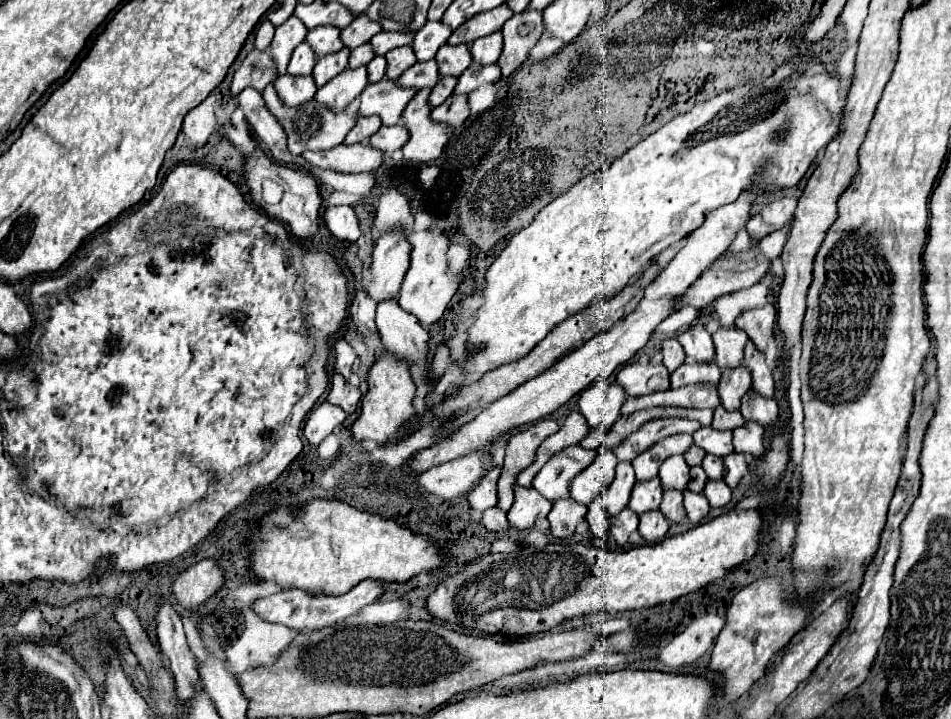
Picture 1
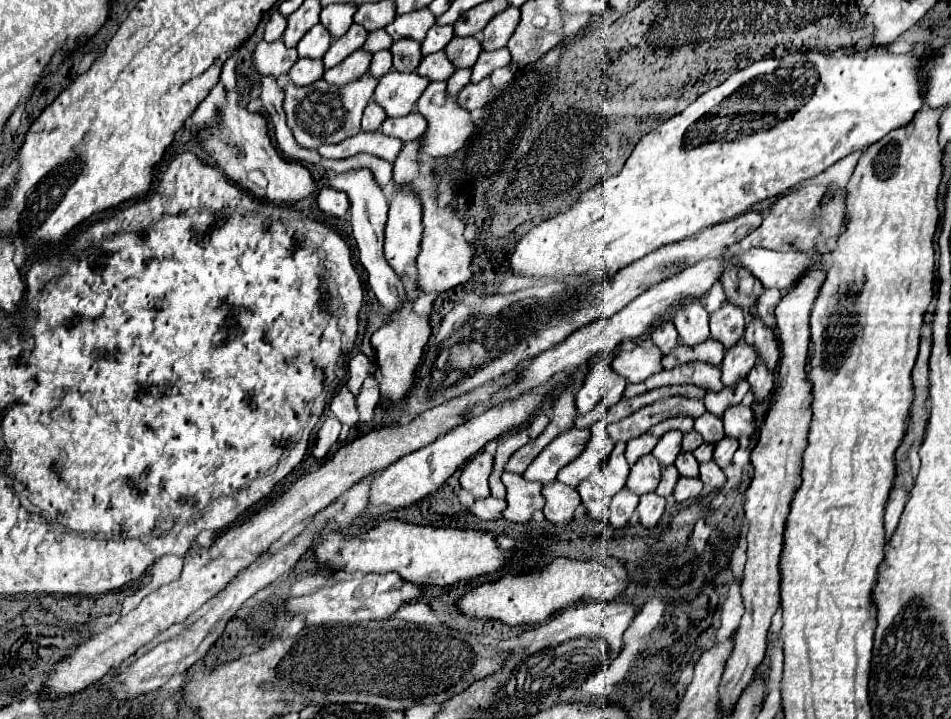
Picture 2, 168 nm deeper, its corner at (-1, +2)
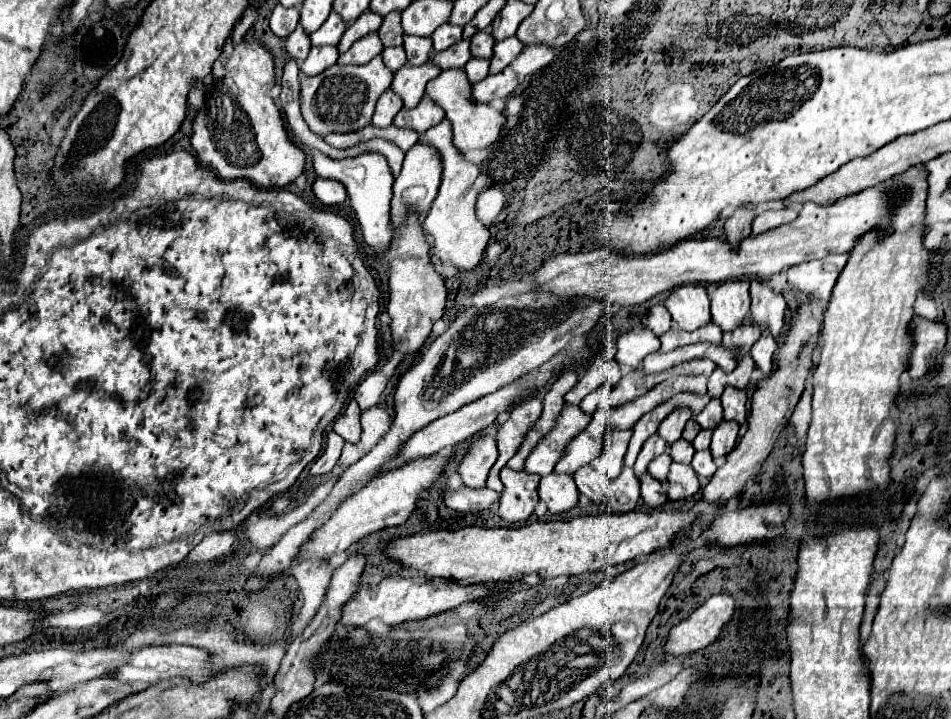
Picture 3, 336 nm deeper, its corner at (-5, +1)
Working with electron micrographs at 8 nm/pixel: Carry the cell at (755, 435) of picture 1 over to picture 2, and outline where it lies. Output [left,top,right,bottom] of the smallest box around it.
[722,405,756,439]

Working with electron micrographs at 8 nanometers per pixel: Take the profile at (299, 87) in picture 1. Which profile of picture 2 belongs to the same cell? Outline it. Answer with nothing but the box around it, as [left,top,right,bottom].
[288,59,324,87]

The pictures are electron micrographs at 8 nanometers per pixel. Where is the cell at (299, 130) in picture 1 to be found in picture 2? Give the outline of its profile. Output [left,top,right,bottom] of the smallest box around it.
[284,75,378,149]

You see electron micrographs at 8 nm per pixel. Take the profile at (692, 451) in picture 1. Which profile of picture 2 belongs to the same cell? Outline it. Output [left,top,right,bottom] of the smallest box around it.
[682,429,704,453]

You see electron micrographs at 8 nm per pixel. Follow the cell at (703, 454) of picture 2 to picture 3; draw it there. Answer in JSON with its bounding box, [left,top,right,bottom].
[692,430,712,450]

